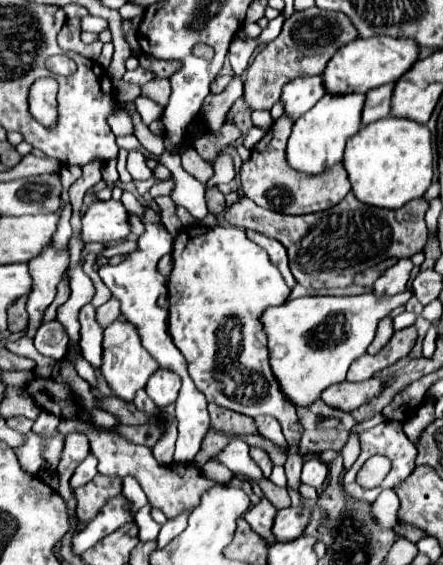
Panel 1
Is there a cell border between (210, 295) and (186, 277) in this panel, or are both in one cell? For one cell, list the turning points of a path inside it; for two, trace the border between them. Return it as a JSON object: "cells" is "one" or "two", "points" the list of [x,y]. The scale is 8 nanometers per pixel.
{"cells":"one","points":[[201,283]]}

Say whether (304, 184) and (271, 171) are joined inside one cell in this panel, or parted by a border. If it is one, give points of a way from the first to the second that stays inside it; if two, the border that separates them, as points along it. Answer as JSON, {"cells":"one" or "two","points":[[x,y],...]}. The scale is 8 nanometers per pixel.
{"cells":"one","points":[[288,179]]}

